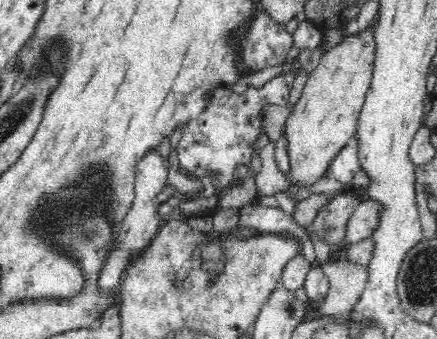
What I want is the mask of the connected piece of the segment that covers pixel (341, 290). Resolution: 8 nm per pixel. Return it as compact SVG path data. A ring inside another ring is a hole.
M340 260L320 267L329 279L328 293L314 312L316 319L324 315L336 315L352 311L366 282L365 265Z

